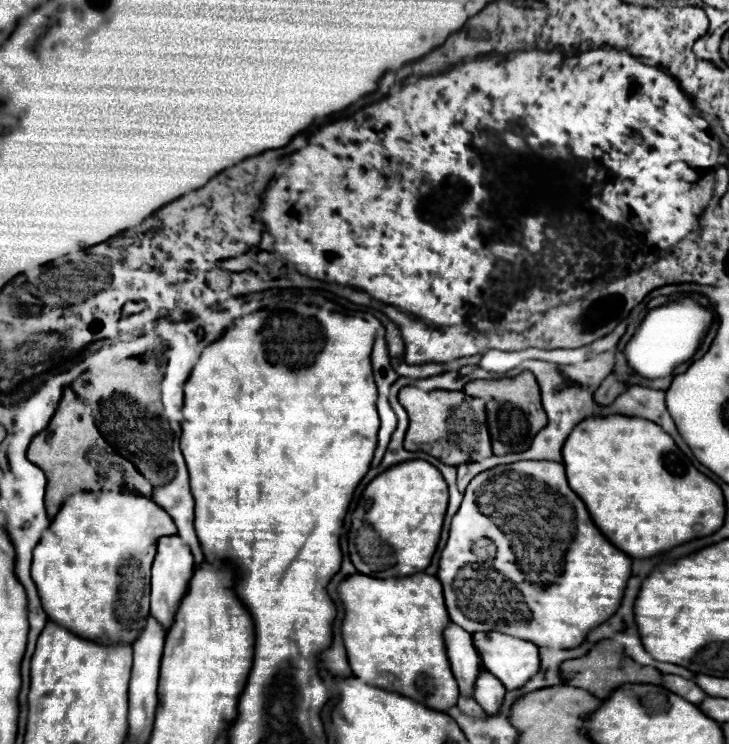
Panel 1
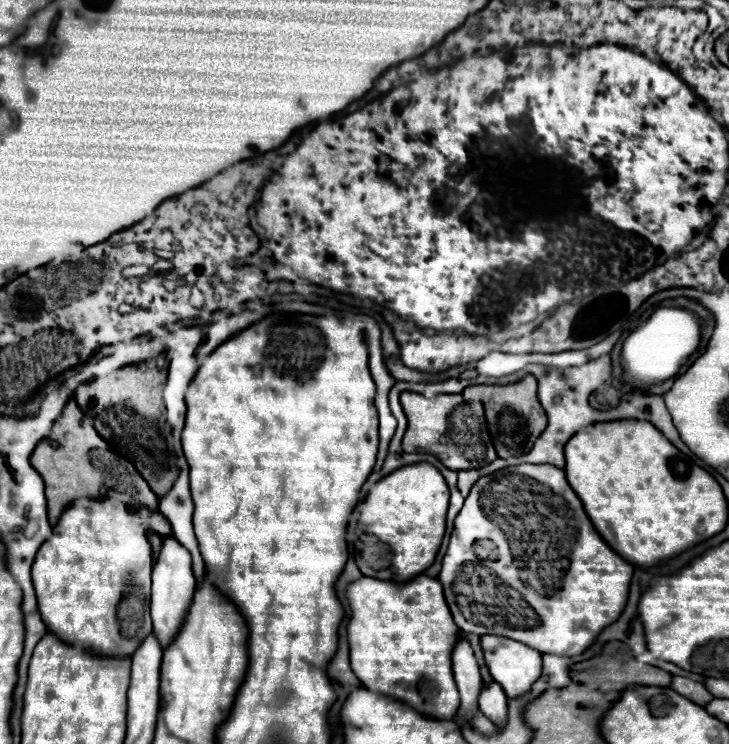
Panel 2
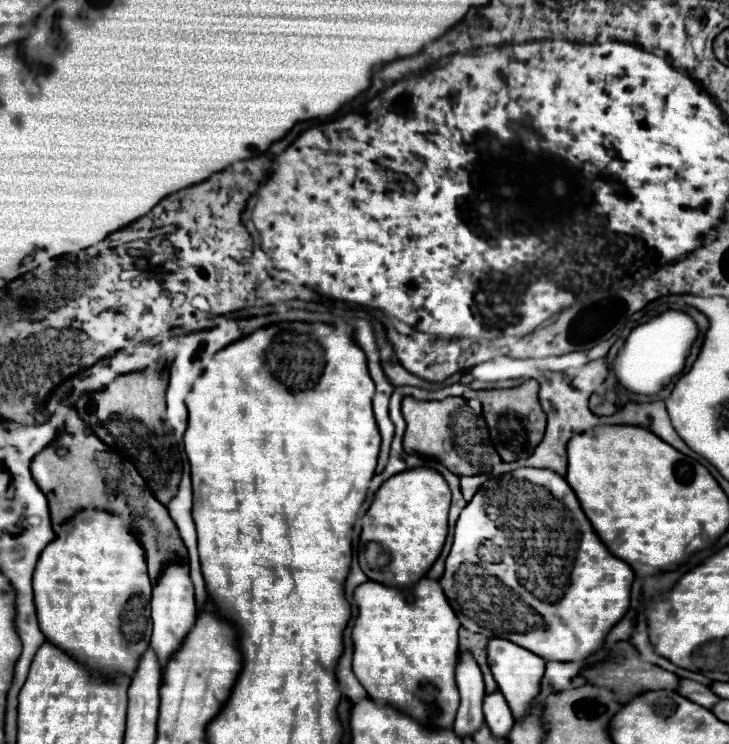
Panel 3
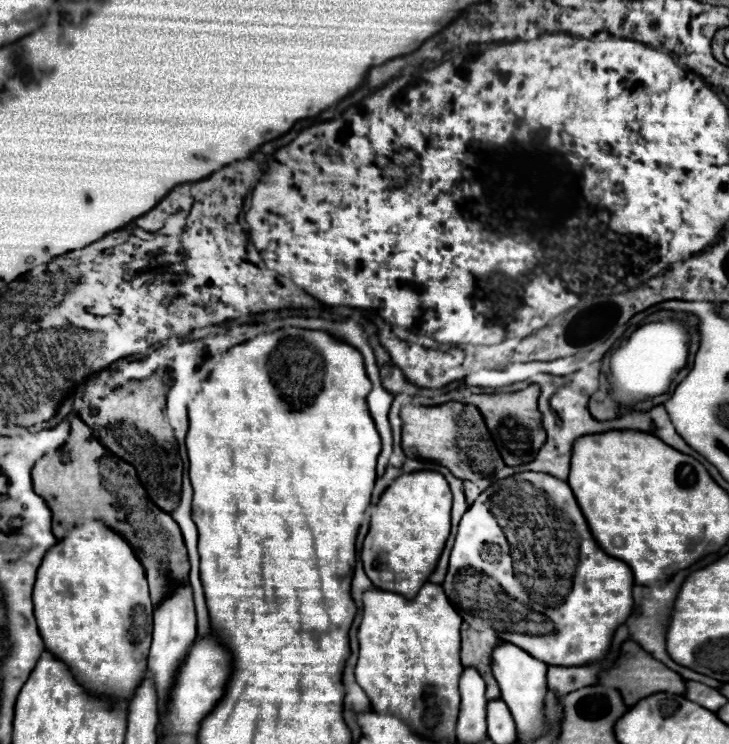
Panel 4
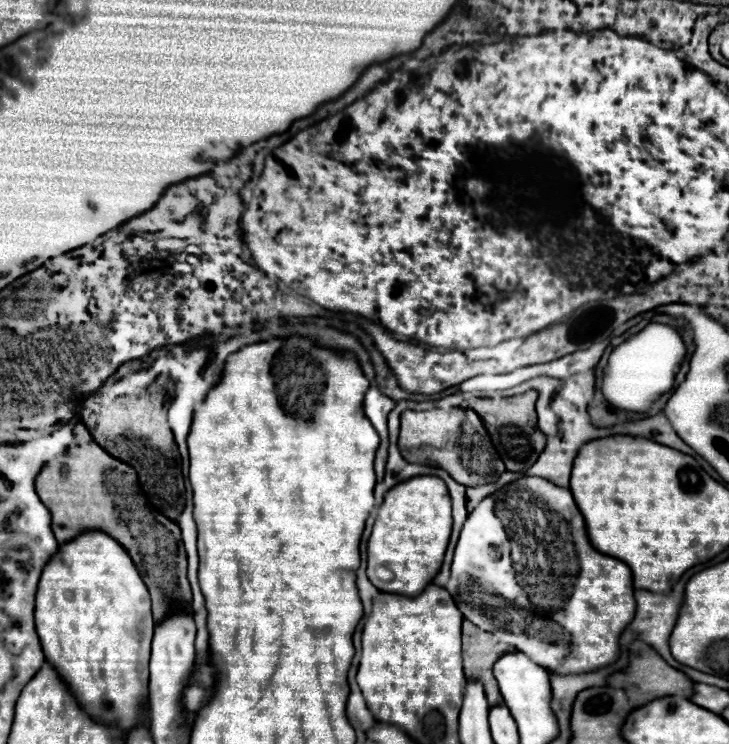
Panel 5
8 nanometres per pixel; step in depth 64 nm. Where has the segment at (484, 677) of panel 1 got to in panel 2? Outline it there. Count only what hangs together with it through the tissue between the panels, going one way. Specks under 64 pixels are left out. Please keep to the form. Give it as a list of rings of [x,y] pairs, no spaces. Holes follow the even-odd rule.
[[[484,682],[482,684],[482,690],[480,690],[480,696],[478,696],[478,704],[480,704],[480,710],[496,724],[496,726],[502,726],[506,722],[506,700],[508,696],[504,694],[502,686],[498,682]]]

